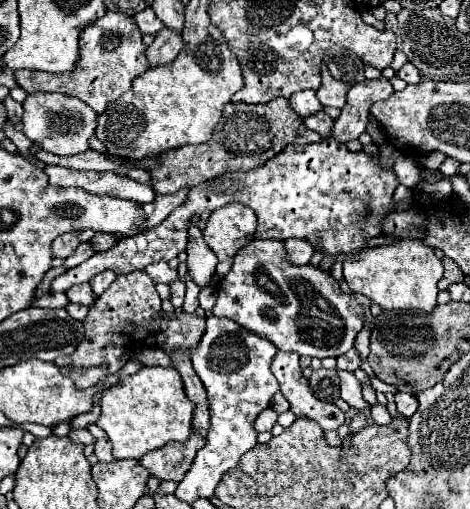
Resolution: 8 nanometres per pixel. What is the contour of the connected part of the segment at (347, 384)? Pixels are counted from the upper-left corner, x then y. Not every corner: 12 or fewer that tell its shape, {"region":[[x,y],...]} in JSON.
{"region":[[339,371],[341,399],[357,411],[369,409],[361,397],[359,379]]}

